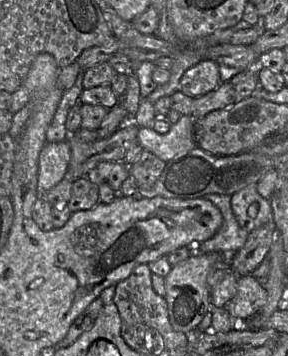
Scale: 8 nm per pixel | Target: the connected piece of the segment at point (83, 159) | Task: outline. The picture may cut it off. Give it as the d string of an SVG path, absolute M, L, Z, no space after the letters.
M133 121L126 122L110 137L92 142L79 141L73 134L67 136L71 150L65 177L76 180L86 177L98 163L123 162L132 141L138 140L139 126Z

